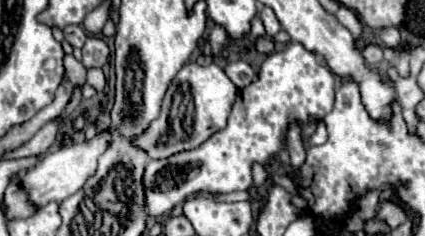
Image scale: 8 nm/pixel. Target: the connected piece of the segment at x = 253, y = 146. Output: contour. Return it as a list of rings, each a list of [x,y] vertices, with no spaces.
[[[293,42],[283,52],[275,52],[267,56],[267,60],[261,66],[261,72],[255,82],[251,82],[247,88],[239,90],[239,96],[233,104],[229,124],[223,132],[217,132],[203,144],[203,148],[195,148],[195,152],[179,152],[175,156],[169,156],[167,160],[149,160],[145,174],[143,174],[143,190],[145,190],[145,206],[149,216],[163,216],[171,212],[177,204],[187,200],[193,194],[199,192],[213,192],[213,194],[227,194],[227,192],[243,192],[251,186],[251,164],[271,164],[281,148],[281,136],[287,130],[289,120],[297,118],[301,124],[307,122],[309,116],[325,116],[331,112],[335,100],[335,80],[329,68],[317,62],[317,56],[307,50],[303,44]]]

